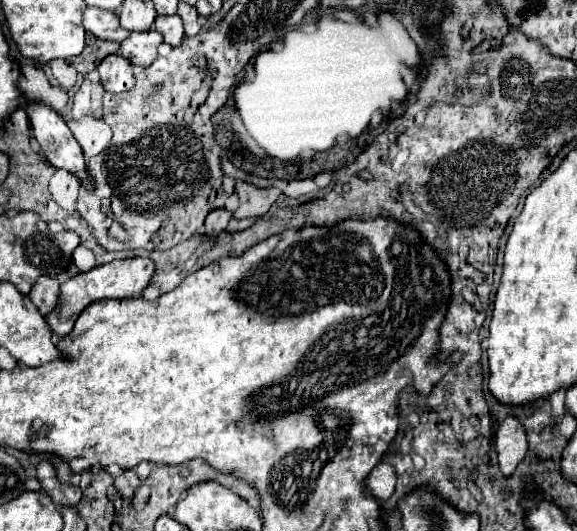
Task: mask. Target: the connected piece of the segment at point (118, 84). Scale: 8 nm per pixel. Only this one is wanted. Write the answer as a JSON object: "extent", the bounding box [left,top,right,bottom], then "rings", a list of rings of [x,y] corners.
{"extent":[98,55,134,93],"rings":[[[110,55],[98,65],[100,83],[110,93],[124,93],[134,87],[132,63],[120,55]]]}

